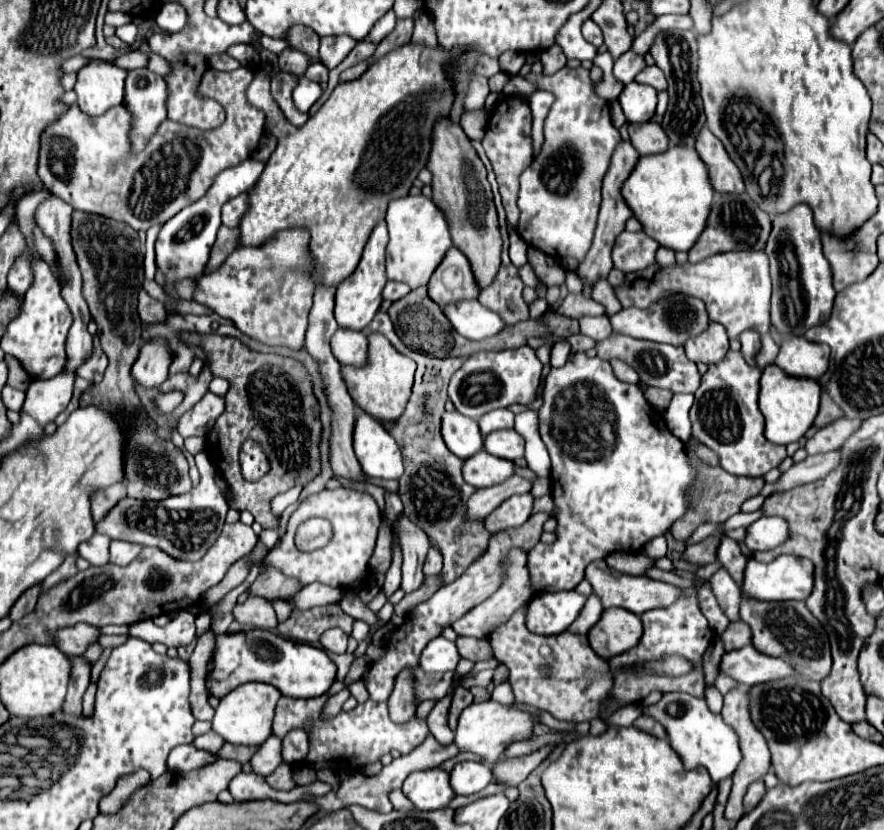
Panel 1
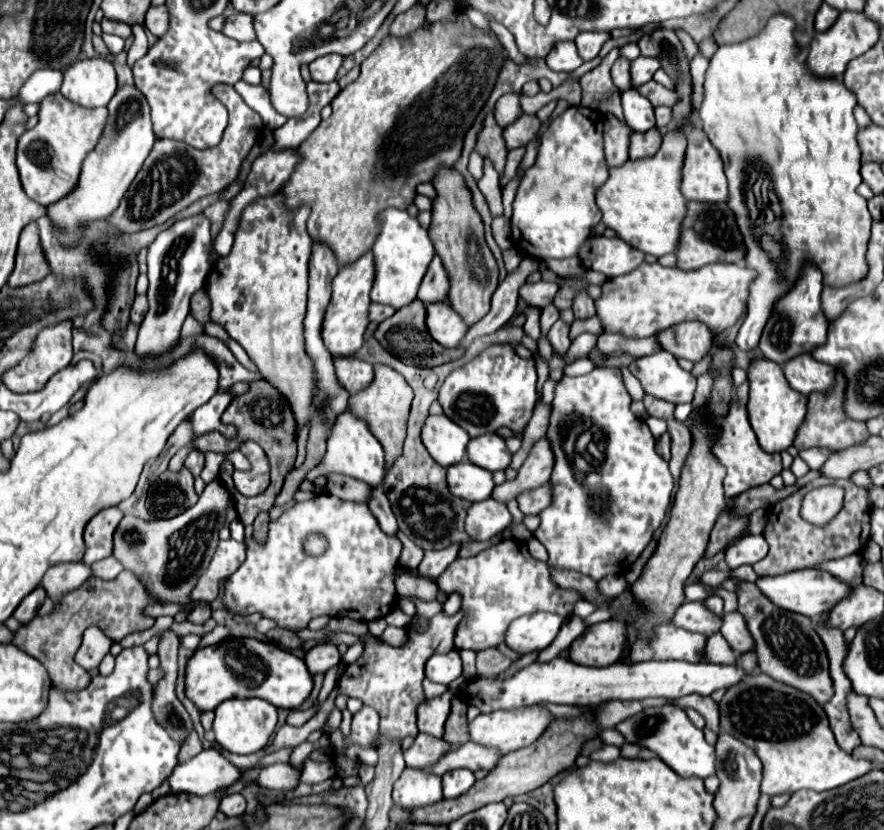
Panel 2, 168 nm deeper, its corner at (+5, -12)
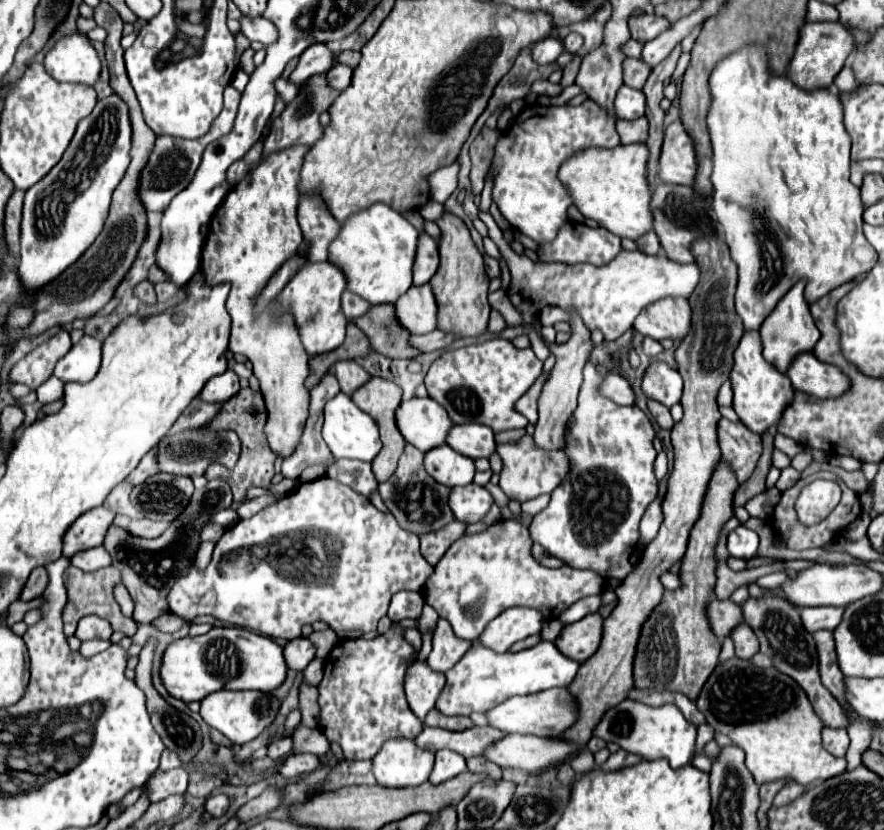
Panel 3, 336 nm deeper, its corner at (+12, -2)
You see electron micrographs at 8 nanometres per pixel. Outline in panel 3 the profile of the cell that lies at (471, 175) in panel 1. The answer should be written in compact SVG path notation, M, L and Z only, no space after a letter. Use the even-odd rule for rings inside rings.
M445 213L437 221L437 225L441 227L441 239L439 239L441 263L437 273L429 281L433 287L433 295L437 297L437 317L439 317L437 329L453 333L457 339L479 337L487 331L491 311L487 303L489 277L483 269L483 255L477 251L475 243L471 241L469 229L459 217Z

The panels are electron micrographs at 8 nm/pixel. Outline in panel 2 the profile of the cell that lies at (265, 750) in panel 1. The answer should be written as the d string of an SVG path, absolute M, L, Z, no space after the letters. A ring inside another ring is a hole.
M274 763L264 769L260 769L258 775L258 785L264 789L276 789L276 791L286 791L298 785L300 773L292 769L288 763Z

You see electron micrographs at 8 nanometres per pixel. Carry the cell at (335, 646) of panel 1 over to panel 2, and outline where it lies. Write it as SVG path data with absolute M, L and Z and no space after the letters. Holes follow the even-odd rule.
M324 643L324 645L316 645L312 647L306 657L304 657L308 669L316 675L316 673L326 673L328 669L336 667L340 663L340 653L338 647L334 643Z

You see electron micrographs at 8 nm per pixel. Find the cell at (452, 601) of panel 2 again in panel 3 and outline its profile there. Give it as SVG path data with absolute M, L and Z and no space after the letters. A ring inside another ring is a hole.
M439 619L435 637L433 637L433 651L427 657L427 663L431 669L437 669L441 673L449 671L473 645L473 641L459 639L453 629L449 629L449 623L445 619Z

